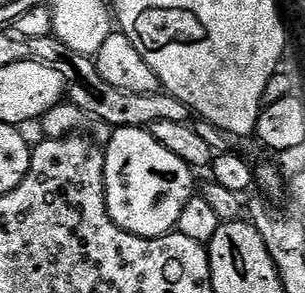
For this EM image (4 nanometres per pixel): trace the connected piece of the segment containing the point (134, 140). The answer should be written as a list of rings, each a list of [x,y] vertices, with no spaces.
[[[124,126],[110,131],[111,139],[105,142],[105,168],[103,169],[103,183],[107,197],[107,211],[109,216],[125,232],[133,232],[142,238],[160,238],[172,233],[181,220],[181,211],[191,198],[196,197],[195,178],[192,167],[185,164],[178,156],[173,156],[169,148],[161,148],[157,140],[153,140],[150,129],[138,126],[125,128]]]

